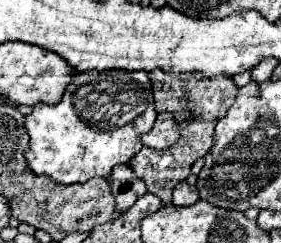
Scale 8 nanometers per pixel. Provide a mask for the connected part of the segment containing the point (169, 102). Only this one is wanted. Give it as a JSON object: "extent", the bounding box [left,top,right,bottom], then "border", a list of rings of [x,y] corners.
{"extent":[130,68,238,206],"border":[[[160,68],[150,72],[154,100],[156,100],[156,112],[172,112],[174,120],[180,126],[180,138],[166,150],[166,152],[152,152],[142,148],[132,160],[130,168],[132,172],[146,182],[148,192],[158,196],[164,206],[172,204],[172,190],[178,182],[186,180],[190,174],[190,166],[196,162],[196,158],[204,156],[214,142],[214,126],[216,122],[228,112],[232,102],[236,100],[238,88],[232,78],[228,76],[216,76],[206,78],[200,72],[164,72]]]}

